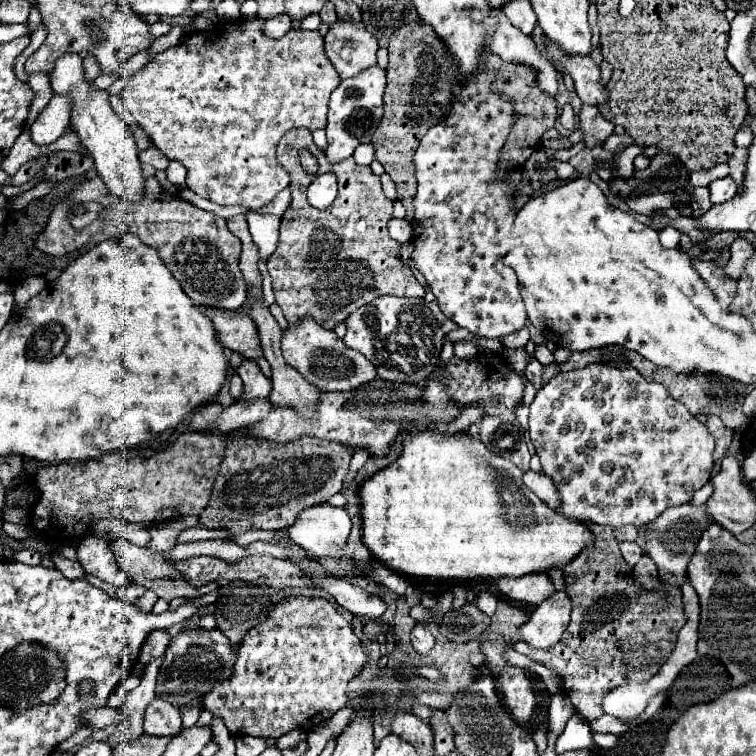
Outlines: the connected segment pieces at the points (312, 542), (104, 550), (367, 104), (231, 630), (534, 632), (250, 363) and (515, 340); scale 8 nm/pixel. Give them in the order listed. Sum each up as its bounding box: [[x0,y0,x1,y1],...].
[[288,504,350,558],[76,536,132,586],[324,66,386,162],[214,582,280,648],[518,592,570,648],[236,360,272,400],[504,328,530,350]]

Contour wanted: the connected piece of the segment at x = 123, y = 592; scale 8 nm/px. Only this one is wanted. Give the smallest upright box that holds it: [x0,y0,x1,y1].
[116,584,143,604]

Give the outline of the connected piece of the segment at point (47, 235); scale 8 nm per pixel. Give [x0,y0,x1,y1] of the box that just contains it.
[36,176,246,310]

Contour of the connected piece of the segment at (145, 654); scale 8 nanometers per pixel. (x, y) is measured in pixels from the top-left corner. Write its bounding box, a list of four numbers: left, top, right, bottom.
[138,630,170,664]

